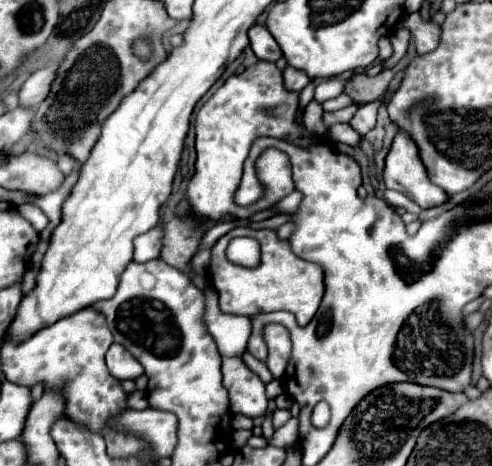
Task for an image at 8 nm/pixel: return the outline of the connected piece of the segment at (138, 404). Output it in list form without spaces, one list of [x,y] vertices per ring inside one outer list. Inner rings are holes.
[[[136,390],[127,395],[128,407],[135,410],[143,410],[149,407],[148,398],[145,392]]]

